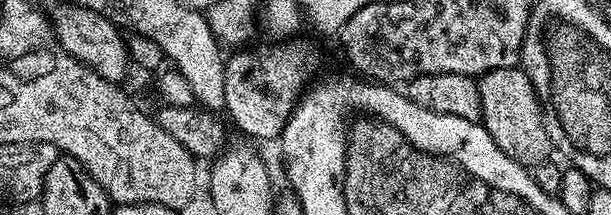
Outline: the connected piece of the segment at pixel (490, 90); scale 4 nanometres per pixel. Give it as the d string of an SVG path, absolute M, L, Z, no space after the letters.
M519 66L503 67L487 71L479 76L480 96L482 97L482 120L484 127L494 137L494 145L514 161L526 168L534 169L549 162L554 148L550 133L546 131L544 105L530 81L528 74Z

